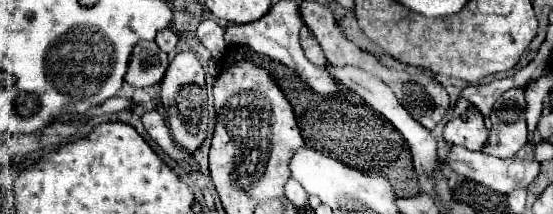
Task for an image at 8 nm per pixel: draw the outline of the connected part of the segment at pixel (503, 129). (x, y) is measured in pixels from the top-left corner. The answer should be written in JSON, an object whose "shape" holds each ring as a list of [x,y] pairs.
{"shape":[[[509,89],[503,93],[489,115],[491,131],[483,147],[483,153],[509,159],[515,157],[521,147],[527,143],[527,125],[525,125],[525,97],[521,89]]]}

